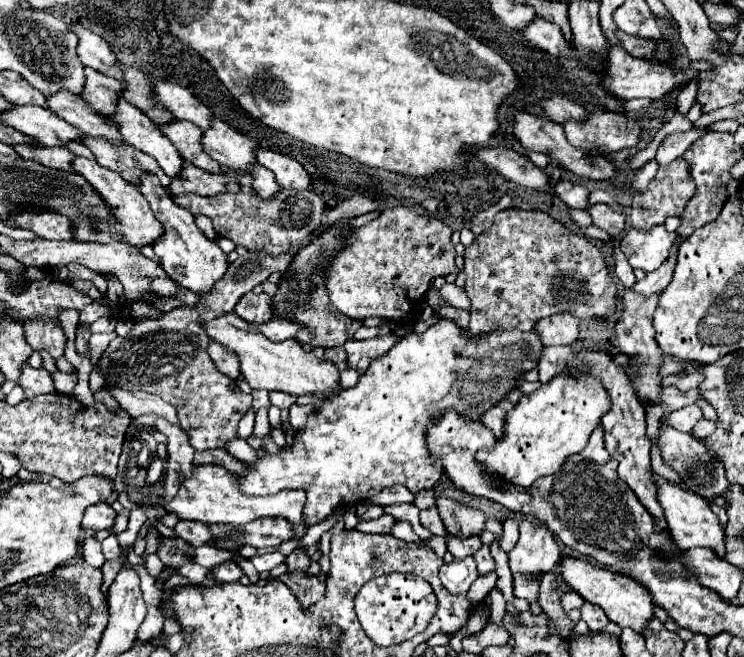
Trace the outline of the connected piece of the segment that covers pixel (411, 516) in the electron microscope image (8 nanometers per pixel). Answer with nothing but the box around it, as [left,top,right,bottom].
[383,503,430,540]

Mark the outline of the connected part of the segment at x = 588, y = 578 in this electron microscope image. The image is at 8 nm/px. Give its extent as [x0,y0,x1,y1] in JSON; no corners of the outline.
[560,556,652,632]

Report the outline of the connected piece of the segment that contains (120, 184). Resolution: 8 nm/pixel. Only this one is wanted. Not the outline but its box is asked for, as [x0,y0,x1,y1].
[72,156,162,248]

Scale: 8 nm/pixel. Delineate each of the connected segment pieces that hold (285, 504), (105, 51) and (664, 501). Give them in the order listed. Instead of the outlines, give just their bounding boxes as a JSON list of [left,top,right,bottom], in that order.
[[166,464,308,542],[66,24,122,80],[652,474,724,558]]

